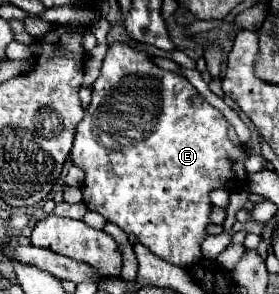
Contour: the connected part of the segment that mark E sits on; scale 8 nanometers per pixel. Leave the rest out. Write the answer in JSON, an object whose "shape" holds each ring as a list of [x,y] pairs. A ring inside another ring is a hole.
{"shape":[[[121,42],[111,44],[109,50],[107,50],[107,56],[103,60],[101,74],[99,74],[99,78],[93,84],[93,100],[91,100],[89,108],[85,110],[83,120],[77,126],[75,142],[73,142],[73,148],[71,148],[71,154],[69,156],[71,156],[71,162],[85,172],[85,182],[81,186],[85,206],[89,210],[99,212],[101,216],[105,216],[105,220],[121,226],[127,234],[135,234],[137,240],[143,242],[153,254],[157,254],[159,258],[163,258],[163,260],[167,260],[167,262],[171,262],[175,266],[181,266],[181,268],[189,268],[189,266],[193,266],[193,262],[197,262],[201,258],[201,242],[207,236],[205,226],[209,224],[209,210],[211,210],[209,192],[215,190],[215,188],[239,190],[247,182],[245,180],[247,178],[247,172],[243,168],[245,158],[247,158],[247,152],[245,152],[243,146],[235,146],[229,140],[229,136],[227,136],[227,122],[225,122],[223,114],[217,112],[217,108],[213,108],[209,102],[205,102],[199,96],[199,92],[193,88],[193,84],[189,84],[187,78],[181,78],[175,72],[169,72],[169,70],[163,70],[163,68],[155,66],[149,60],[149,54],[139,52],[139,50],[133,50],[131,46],[121,44]]]}

